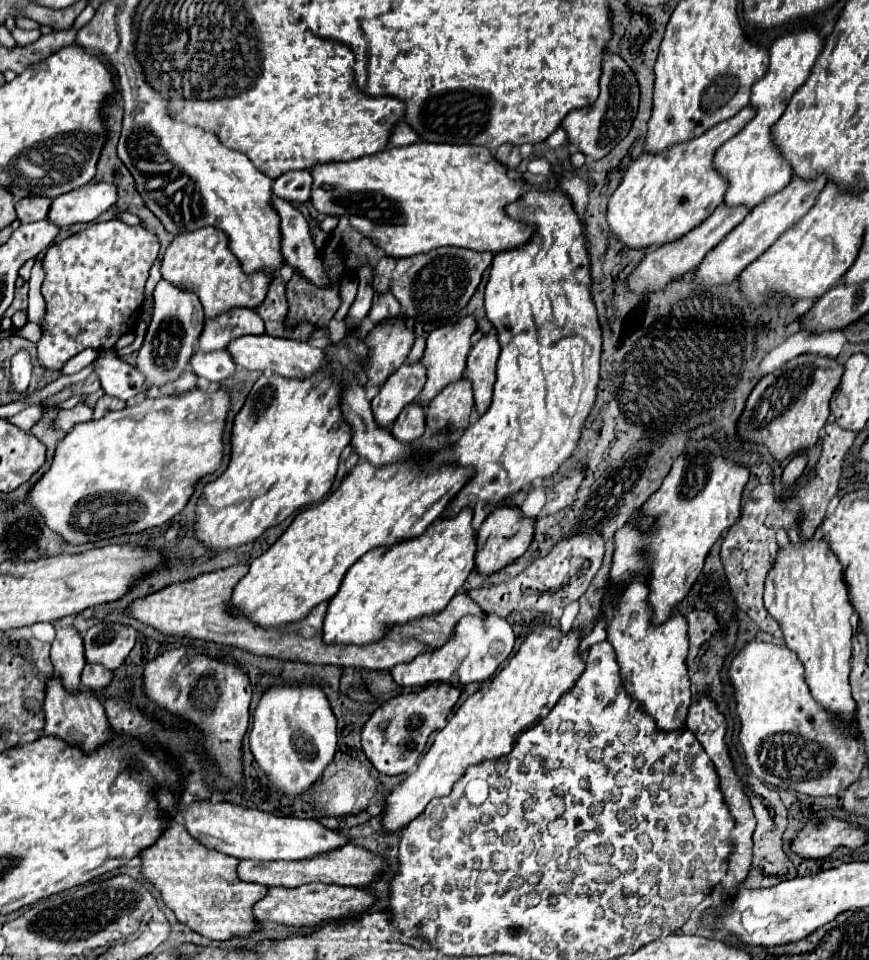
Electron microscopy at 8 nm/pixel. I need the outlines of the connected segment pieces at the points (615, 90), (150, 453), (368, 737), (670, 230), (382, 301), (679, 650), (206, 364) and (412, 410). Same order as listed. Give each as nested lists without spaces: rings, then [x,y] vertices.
[[[606,52],[602,58],[602,76],[600,76],[600,96],[592,106],[580,108],[570,112],[562,128],[568,132],[568,138],[572,144],[578,146],[578,150],[594,160],[604,158],[632,128],[632,122],[638,114],[640,104],[640,86],[630,70],[630,66],[622,60],[622,56],[614,52]]]
[[[220,388],[214,394],[192,390],[180,396],[146,398],[132,408],[109,412],[100,420],[82,422],[56,444],[48,472],[30,488],[24,504],[38,510],[46,520],[46,526],[74,546],[162,526],[182,512],[194,492],[194,482],[220,466],[228,408],[230,398],[226,390]]]
[[[430,684],[420,692],[398,694],[386,700],[368,718],[362,728],[362,750],[372,762],[372,766],[388,776],[404,774],[416,768],[424,752],[426,740],[434,730],[446,726],[446,720],[460,698],[460,690],[450,684]]]
[[[746,106],[728,122],[720,122],[710,128],[702,138],[672,146],[664,154],[642,154],[634,160],[626,170],[622,184],[608,200],[606,218],[610,234],[626,248],[646,250],[680,240],[700,226],[722,204],[728,188],[726,180],[712,168],[714,152],[720,144],[736,136],[752,116],[754,110]]]
[[[376,296],[368,318],[374,324],[380,324],[384,320],[396,318],[398,314],[400,314],[400,304],[398,304],[398,300],[394,300],[394,296]]]
[[[638,576],[622,592],[622,598],[608,622],[608,642],[616,650],[616,660],[620,666],[620,678],[626,692],[640,702],[642,710],[654,718],[660,732],[672,732],[686,724],[688,706],[692,702],[690,680],[686,672],[688,654],[688,634],[686,620],[682,614],[674,614],[662,626],[650,626],[650,606],[648,590]]]
[[[208,352],[208,354],[194,354],[190,360],[194,374],[208,378],[212,382],[222,382],[236,372],[236,362],[232,360],[230,352]]]
[[[418,402],[408,404],[400,416],[396,418],[396,422],[392,424],[390,432],[396,440],[404,442],[404,444],[412,444],[416,442],[422,434],[424,434],[426,426],[424,426],[424,410]]]

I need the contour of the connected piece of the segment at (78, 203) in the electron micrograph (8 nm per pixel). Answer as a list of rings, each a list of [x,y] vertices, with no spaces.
[[[92,184],[82,186],[66,196],[58,196],[52,200],[48,220],[60,228],[70,226],[74,222],[90,222],[106,212],[116,202],[116,186],[114,184]]]

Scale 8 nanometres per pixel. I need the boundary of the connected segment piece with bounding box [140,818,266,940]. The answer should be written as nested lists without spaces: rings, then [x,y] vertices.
[[[166,818],[166,830],[148,848],[140,852],[140,870],[146,880],[160,892],[164,904],[180,922],[210,940],[228,940],[258,928],[252,918],[252,904],[266,894],[260,884],[240,882],[236,876],[236,858],[210,850],[194,840],[186,828],[172,818]]]

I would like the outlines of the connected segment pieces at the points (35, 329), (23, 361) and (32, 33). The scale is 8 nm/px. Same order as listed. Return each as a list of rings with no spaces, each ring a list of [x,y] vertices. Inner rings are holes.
[[[28,322],[24,328],[17,329],[15,331],[16,335],[21,335],[22,337],[30,340],[31,342],[38,342],[42,336],[42,330],[39,324],[34,322]]]
[[[18,352],[12,358],[12,390],[16,394],[26,392],[28,384],[32,378],[32,362],[30,362],[30,354],[28,352]]]
[[[14,28],[12,32],[14,40],[20,44],[20,46],[26,46],[26,44],[32,44],[40,38],[40,30],[20,30],[20,28]]]

